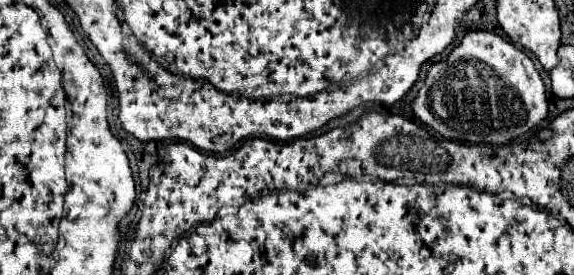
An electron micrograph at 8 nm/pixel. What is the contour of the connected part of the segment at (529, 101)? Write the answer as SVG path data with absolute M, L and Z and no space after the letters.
M467 30L461 44L427 70L423 88L413 100L413 112L443 138L501 146L547 118L547 96L539 72L525 52L497 34Z

